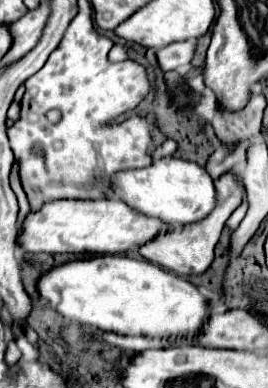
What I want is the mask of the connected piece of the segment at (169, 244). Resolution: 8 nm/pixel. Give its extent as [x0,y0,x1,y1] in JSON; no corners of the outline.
[139,173,243,275]

